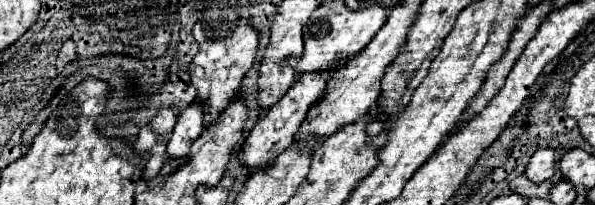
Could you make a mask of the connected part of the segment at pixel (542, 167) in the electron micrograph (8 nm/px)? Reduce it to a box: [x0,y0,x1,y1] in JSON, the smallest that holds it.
[526,149,554,183]

